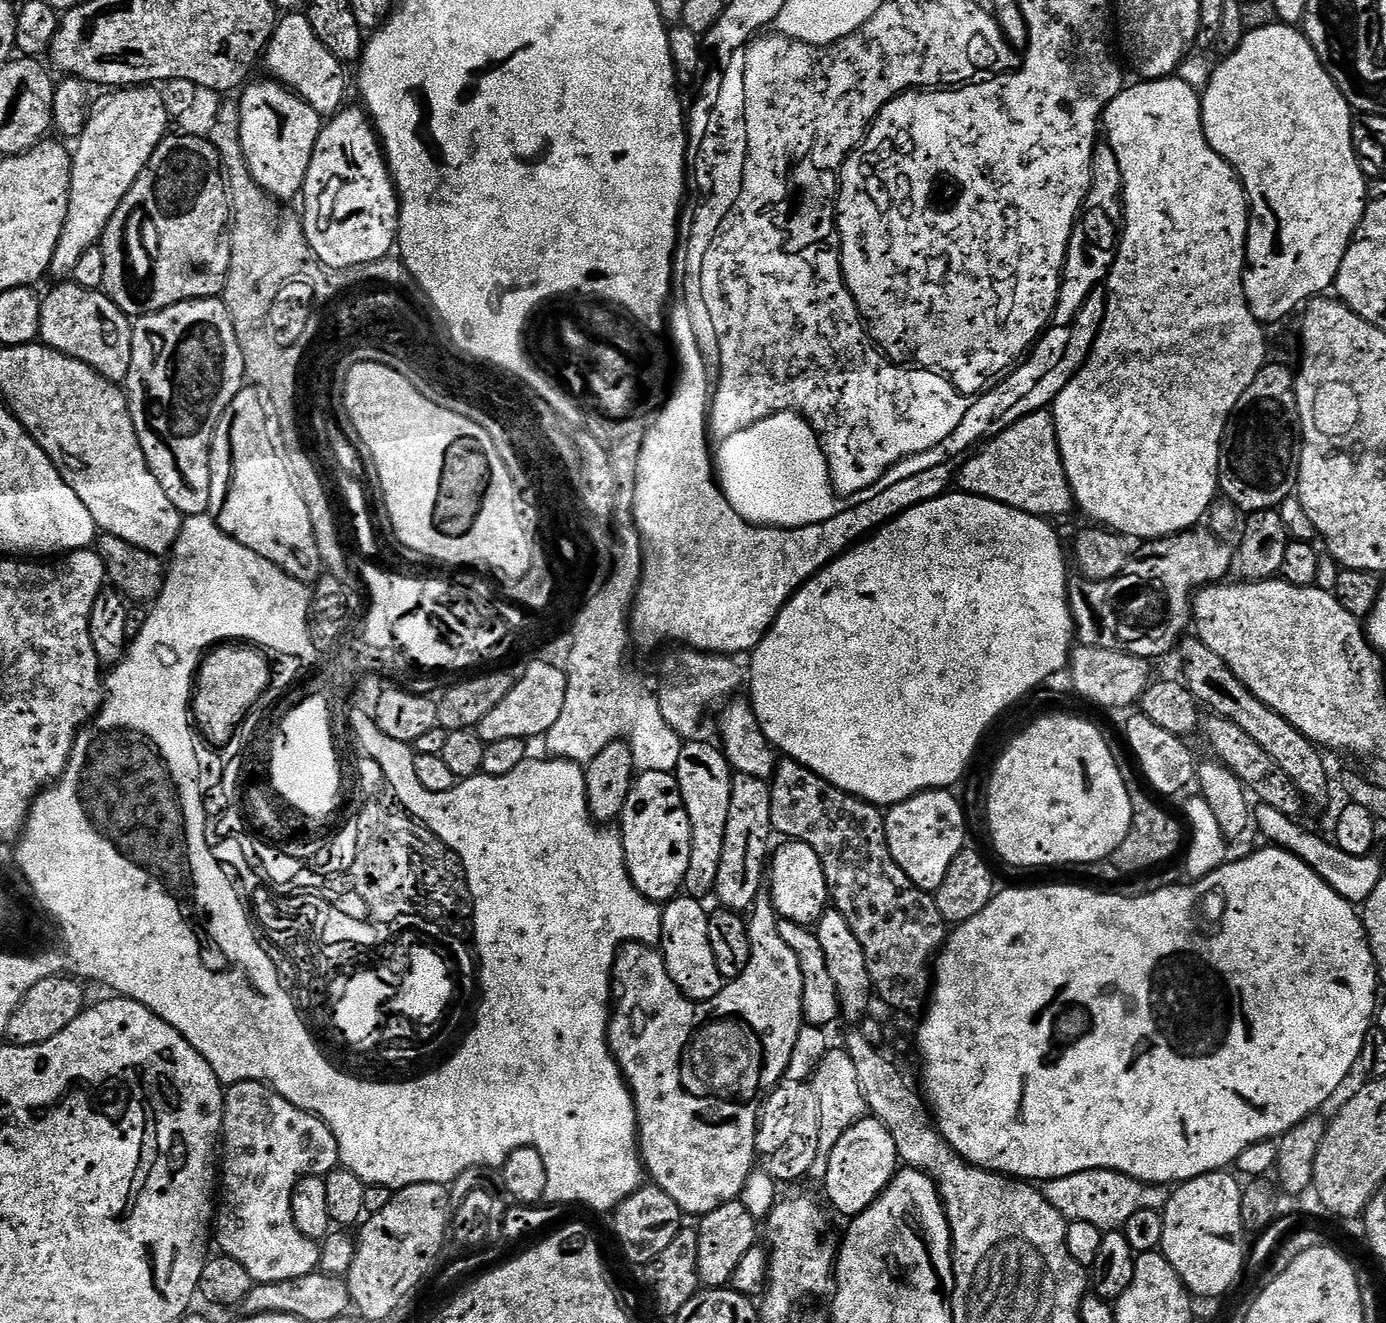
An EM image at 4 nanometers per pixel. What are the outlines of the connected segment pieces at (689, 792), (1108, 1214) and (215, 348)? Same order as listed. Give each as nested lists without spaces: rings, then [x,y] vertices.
[[[697,738],[681,743],[676,777],[682,790],[686,814],[690,818],[690,866],[686,869],[683,891],[695,900],[704,902],[707,896],[711,897],[714,893],[718,868],[722,863],[734,769],[715,743],[703,744],[702,741]]]
[[[1086,1170],[1078,1174],[1070,1174],[1066,1178],[1045,1180],[1042,1191],[1046,1202],[1054,1206],[1064,1215],[1065,1220],[1071,1222],[1090,1222],[1090,1226],[1098,1226],[1100,1231],[1114,1232],[1123,1229],[1126,1218],[1138,1214],[1138,1210],[1160,1210],[1168,1202],[1169,1189],[1157,1184],[1143,1184],[1121,1172],[1110,1170]]]
[[[213,298],[210,300],[178,302],[166,310],[158,310],[154,314],[146,314],[139,317],[133,323],[132,361],[130,362],[130,374],[126,381],[130,418],[134,422],[134,430],[138,434],[138,442],[146,454],[146,462],[150,466],[154,478],[158,478],[162,490],[166,490],[166,498],[170,498],[170,502],[180,511],[181,517],[203,516],[209,511],[208,503],[212,500],[212,456],[214,457],[214,441],[220,427],[220,419],[226,410],[226,406],[230,406],[230,402],[234,402],[234,398],[240,393],[241,388],[245,387],[245,384],[244,359],[242,358],[242,350],[238,346],[238,338],[232,321],[232,311],[224,305],[223,299]]]

